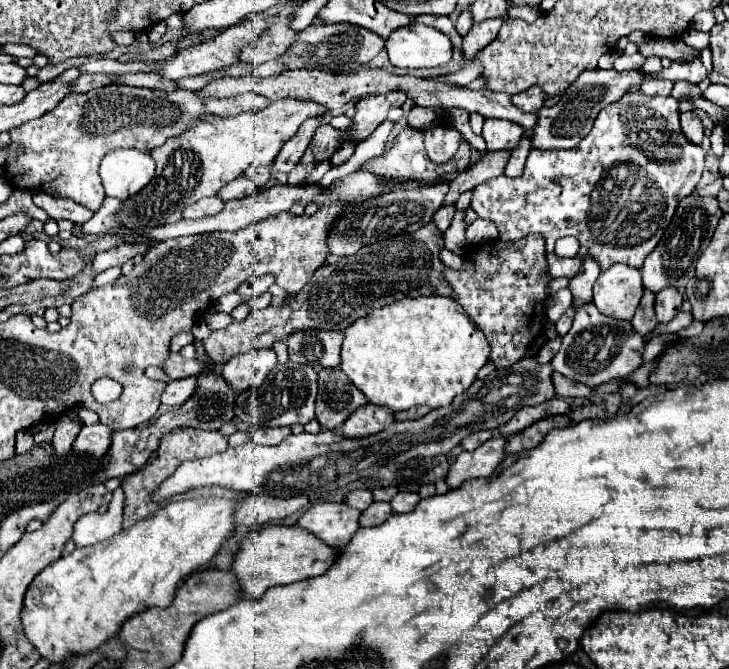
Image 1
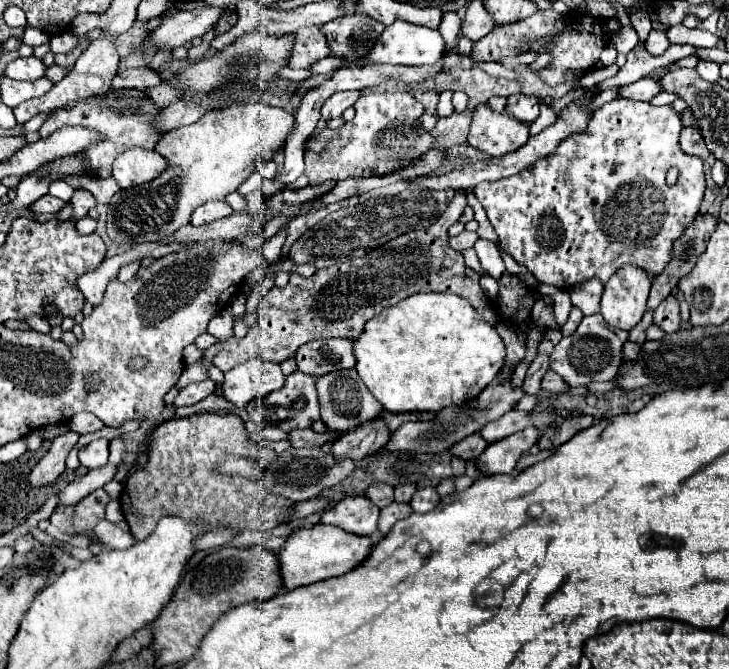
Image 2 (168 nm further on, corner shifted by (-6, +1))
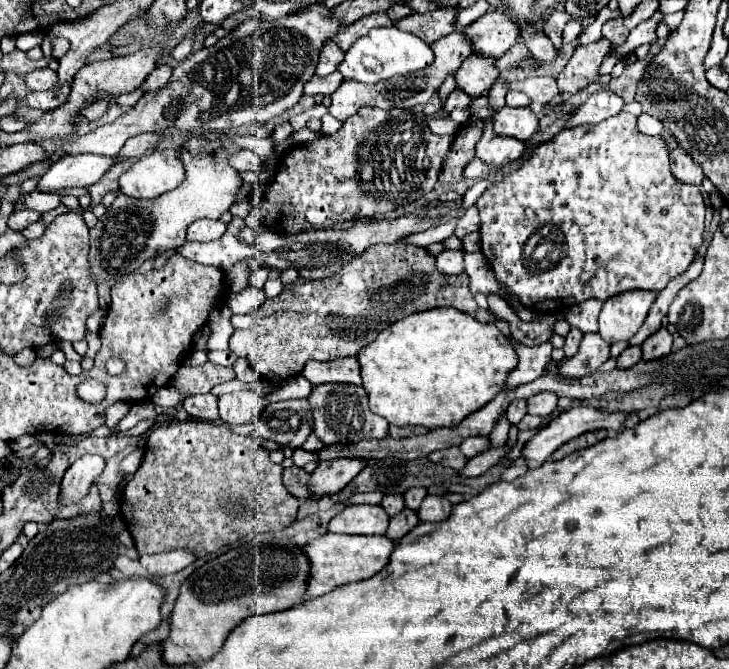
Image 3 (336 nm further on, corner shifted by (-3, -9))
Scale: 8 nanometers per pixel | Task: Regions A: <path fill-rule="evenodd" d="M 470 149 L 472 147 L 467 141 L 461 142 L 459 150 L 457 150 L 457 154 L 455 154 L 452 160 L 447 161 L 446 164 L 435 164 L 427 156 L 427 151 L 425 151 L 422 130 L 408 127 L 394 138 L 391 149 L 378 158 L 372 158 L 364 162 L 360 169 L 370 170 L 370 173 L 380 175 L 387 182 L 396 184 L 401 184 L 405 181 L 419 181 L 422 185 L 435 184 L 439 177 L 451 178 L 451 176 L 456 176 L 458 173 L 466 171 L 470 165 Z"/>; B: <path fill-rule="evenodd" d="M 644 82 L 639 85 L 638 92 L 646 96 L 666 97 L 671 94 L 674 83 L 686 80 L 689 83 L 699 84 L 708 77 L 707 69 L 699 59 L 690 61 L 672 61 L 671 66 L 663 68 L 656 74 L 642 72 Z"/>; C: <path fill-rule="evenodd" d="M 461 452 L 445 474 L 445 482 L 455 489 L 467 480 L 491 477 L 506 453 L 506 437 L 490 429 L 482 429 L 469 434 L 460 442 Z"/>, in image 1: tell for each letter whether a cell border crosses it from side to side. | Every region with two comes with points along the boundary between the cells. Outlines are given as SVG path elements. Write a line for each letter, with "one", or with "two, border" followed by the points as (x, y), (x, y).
A: one
B: two, border (644, 81), (650, 79), (669, 79), (673, 83)
C: two, border (495, 434), (476, 448), (464, 451)

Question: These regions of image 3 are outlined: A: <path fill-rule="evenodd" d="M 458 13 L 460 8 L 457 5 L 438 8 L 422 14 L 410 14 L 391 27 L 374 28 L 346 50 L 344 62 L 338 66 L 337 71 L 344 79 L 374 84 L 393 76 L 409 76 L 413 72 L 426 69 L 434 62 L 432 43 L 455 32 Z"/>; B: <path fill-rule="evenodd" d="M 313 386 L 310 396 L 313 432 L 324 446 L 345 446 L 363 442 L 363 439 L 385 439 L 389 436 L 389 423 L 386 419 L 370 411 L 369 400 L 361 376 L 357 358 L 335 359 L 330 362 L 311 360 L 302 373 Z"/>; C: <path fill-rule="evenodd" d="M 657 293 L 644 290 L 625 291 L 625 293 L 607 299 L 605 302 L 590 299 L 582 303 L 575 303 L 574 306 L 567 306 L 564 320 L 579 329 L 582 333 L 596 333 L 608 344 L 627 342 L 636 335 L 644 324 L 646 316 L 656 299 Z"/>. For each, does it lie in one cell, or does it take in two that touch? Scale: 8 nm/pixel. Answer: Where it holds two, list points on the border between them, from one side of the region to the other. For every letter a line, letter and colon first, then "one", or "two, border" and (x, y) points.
A: two, border (393, 26), (396, 25), (402, 30), (419, 36), (430, 46)
B: two, border (313, 386), (326, 382), (343, 382), (360, 386)
C: two, border (603, 302), (598, 315), (598, 331)

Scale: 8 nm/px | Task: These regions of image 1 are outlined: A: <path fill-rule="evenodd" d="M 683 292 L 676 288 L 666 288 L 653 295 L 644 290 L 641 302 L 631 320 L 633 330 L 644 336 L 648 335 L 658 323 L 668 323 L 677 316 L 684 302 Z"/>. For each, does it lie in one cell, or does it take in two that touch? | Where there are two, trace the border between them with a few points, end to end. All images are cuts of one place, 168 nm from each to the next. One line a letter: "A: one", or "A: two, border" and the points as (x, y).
A: two, border (655, 295), (653, 306), (658, 322)

